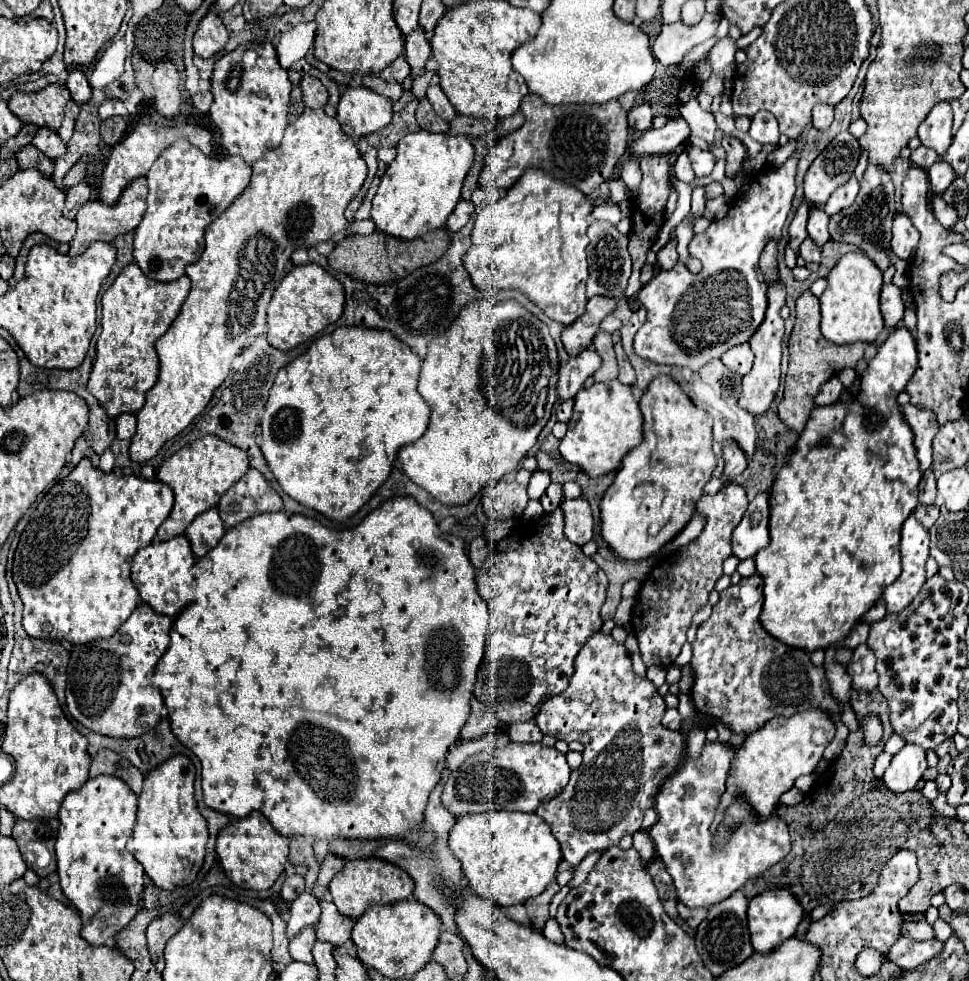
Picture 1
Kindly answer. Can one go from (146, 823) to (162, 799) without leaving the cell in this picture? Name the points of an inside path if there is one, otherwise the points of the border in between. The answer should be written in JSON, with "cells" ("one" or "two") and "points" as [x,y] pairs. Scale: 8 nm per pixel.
{"cells":"one","points":[[153,809]]}

